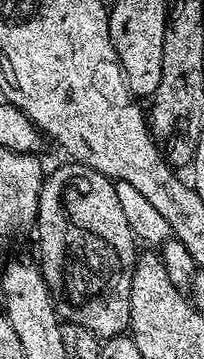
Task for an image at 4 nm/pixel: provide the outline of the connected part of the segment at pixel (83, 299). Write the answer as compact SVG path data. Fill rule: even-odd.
M67 161L64 167L57 168L52 175L50 172L43 180L43 187L39 190L38 231L37 266L53 297L55 312L60 320L81 325L81 329L89 329L89 333L98 335L103 341L124 334L131 326L129 297L137 258L137 240L129 229L129 221L125 221L121 201L117 201L115 183L107 176L97 173L97 169Z

